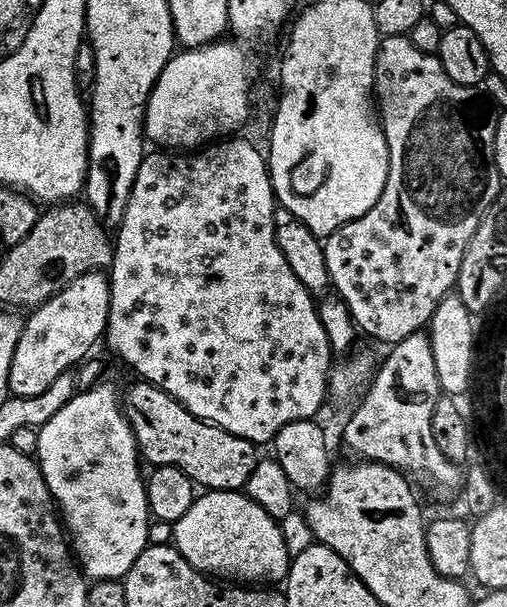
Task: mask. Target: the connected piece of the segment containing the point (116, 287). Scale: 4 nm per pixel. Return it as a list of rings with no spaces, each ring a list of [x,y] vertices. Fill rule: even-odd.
[[[227,136],[216,140],[194,152],[144,153],[133,180],[129,204],[125,216],[113,238],[113,253],[109,267],[111,295],[109,296],[109,316],[105,331],[105,343],[127,366],[136,370],[144,382],[160,386],[169,396],[173,396],[193,416],[221,427],[233,436],[241,436],[256,444],[274,443],[277,432],[293,420],[315,418],[323,401],[329,398],[329,379],[333,369],[333,351],[325,328],[321,328],[319,307],[316,299],[307,291],[305,284],[293,276],[289,260],[277,248],[273,212],[276,208],[275,190],[271,186],[271,171],[268,159],[251,142],[240,136]]]

